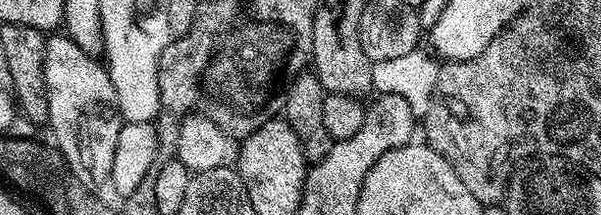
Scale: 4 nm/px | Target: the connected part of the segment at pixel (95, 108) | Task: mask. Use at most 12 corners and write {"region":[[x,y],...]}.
{"region":[[44,46],[47,127],[82,186],[112,179],[122,127],[107,67]]}

